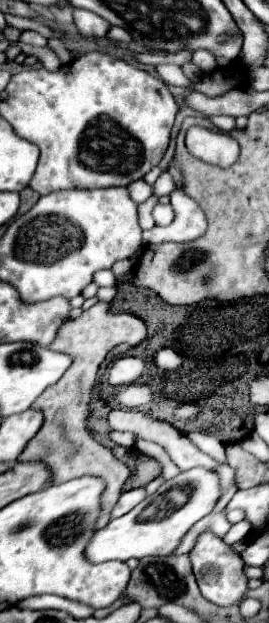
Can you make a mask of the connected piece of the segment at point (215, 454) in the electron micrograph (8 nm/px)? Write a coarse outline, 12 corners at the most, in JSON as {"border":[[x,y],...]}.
{"border":[[191,432],[197,448],[225,464],[225,448],[215,436]]}

